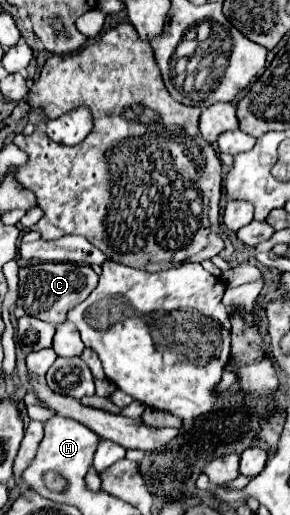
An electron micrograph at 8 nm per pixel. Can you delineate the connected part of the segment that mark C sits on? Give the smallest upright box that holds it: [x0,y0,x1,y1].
[18,262,98,326]

